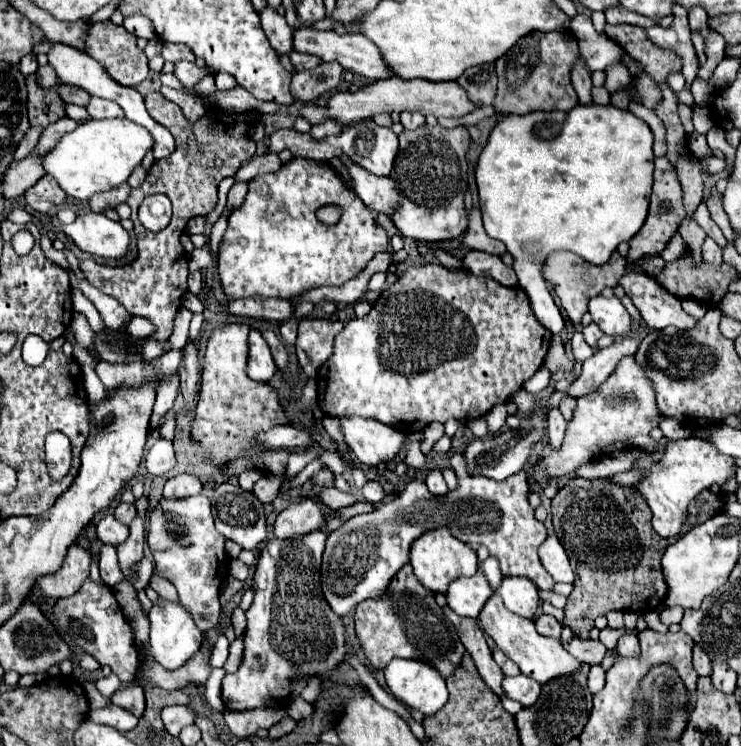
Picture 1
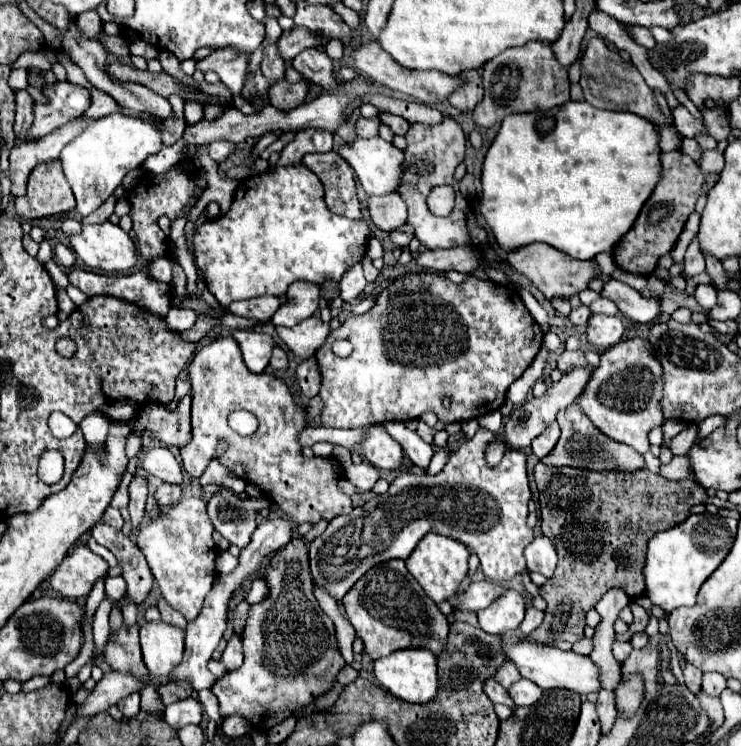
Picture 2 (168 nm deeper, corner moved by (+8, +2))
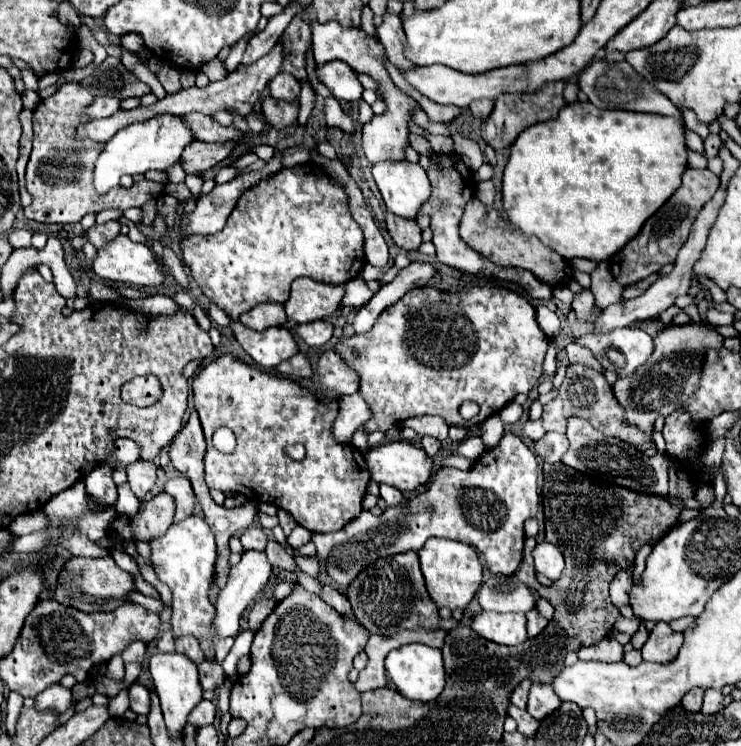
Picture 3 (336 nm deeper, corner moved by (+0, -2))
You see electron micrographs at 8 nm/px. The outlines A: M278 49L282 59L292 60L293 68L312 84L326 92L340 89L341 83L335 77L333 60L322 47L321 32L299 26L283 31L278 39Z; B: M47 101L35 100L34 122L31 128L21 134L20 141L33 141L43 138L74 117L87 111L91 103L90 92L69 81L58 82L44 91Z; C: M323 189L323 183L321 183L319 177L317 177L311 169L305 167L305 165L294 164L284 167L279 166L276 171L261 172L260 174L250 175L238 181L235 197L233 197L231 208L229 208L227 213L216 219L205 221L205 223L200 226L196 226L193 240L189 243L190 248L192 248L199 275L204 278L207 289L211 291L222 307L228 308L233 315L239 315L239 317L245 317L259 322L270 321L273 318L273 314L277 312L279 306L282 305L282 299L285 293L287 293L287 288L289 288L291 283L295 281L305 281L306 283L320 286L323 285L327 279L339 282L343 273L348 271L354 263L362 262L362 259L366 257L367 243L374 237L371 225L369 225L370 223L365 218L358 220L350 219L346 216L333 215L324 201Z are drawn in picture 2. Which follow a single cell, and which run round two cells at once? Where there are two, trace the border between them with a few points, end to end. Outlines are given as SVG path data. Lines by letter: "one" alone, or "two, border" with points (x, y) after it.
A: two, border (321, 47), (306, 48), (291, 59)
B: one
C: two, border (281, 299), (268, 292), (261, 296), (234, 300), (228, 308)

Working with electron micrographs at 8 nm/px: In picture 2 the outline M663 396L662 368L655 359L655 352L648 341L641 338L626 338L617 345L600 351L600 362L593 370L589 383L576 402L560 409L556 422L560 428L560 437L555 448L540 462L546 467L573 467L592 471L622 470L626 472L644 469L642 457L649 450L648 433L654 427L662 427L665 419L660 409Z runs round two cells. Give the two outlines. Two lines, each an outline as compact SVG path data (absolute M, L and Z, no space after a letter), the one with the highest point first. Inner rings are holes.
M626 338L617 345L600 351L600 362L593 370L589 383L577 400L579 408L591 421L592 425L604 436L616 443L628 445L643 456L649 450L648 433L654 427L662 427L665 419L660 409L663 396L662 368L655 359L655 352L648 341L641 338Z
M577 401L565 409L560 409L556 415L556 422L560 428L560 437L555 448L540 460L546 467L573 467L592 471L622 470L626 472L633 472L646 467L642 455L634 451L633 448L616 443L616 441L600 433L592 425L589 417L581 411Z

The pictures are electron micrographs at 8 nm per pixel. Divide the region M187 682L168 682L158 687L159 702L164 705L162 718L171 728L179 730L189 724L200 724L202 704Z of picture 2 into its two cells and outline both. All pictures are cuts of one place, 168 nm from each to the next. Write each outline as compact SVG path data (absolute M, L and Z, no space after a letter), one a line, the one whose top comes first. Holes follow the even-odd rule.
M165 681L165 684L158 687L159 702L162 702L164 706L195 695L193 688L187 682L175 683Z
M192 696L164 706L161 716L171 728L179 730L189 724L200 724L203 712L202 704Z

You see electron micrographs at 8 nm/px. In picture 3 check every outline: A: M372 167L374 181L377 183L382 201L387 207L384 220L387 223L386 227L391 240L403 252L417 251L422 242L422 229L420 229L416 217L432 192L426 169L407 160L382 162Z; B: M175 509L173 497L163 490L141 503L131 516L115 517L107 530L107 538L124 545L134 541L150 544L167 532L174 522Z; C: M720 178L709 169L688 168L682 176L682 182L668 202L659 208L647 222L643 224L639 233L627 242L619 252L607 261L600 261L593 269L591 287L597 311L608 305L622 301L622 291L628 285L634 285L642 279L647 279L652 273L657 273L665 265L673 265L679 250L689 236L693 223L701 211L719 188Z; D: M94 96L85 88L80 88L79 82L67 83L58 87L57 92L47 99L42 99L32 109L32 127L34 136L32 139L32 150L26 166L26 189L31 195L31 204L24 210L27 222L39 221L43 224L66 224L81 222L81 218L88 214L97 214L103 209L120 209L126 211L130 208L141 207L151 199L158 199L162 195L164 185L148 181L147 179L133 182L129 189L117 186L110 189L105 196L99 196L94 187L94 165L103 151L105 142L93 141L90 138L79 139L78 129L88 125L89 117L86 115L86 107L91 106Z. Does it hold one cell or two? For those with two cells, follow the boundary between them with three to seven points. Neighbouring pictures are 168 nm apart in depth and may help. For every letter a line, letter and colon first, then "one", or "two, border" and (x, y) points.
A: two, border (387, 212), (393, 212), (404, 219), (415, 220)
B: one
C: two, border (607, 261), (606, 264), (612, 276), (623, 288)
D: one

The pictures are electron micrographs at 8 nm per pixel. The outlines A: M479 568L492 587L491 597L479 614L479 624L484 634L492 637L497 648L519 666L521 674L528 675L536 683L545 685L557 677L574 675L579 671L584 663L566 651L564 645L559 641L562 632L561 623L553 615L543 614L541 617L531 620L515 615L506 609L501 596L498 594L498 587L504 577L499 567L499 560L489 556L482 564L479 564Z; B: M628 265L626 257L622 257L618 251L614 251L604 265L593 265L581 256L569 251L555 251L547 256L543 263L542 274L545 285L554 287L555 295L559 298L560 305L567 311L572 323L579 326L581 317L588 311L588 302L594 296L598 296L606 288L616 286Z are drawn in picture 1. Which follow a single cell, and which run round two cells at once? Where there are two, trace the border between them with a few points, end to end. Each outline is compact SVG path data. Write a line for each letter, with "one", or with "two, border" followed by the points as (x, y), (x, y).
A: two, border (534, 620), (534, 626), (539, 633), (558, 640)
B: one

